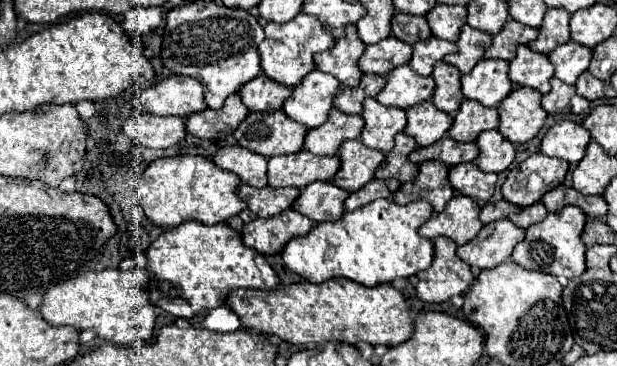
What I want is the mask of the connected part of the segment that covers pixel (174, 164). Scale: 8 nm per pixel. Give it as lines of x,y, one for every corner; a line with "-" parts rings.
164,157
156,159
148,165
148,169
134,181
132,199
142,205
148,219
154,221
162,229
178,227
184,221
200,221
204,225
216,225
228,221
240,211
248,209
248,205
238,197
236,189
242,181
218,165
210,157

